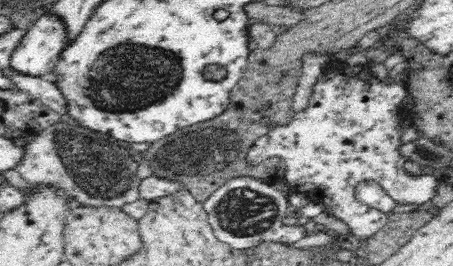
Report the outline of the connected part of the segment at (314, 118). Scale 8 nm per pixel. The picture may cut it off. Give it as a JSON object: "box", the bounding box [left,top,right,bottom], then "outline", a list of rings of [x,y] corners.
{"box":[244,62,437,239],"outline":[[[339,62],[318,78],[308,106],[294,113],[288,124],[270,128],[244,157],[251,166],[278,157],[285,164],[286,185],[291,191],[307,195],[313,203],[320,202],[330,215],[340,214],[335,218],[349,227],[350,234],[367,239],[368,234],[356,234],[356,220],[364,212],[364,203],[355,195],[358,182],[375,180],[401,205],[424,204],[436,192],[437,178],[408,173],[406,159],[398,150],[404,132],[400,122],[409,116],[407,108],[402,109],[406,95],[404,77],[387,84],[372,75],[369,64],[348,67]]]}

